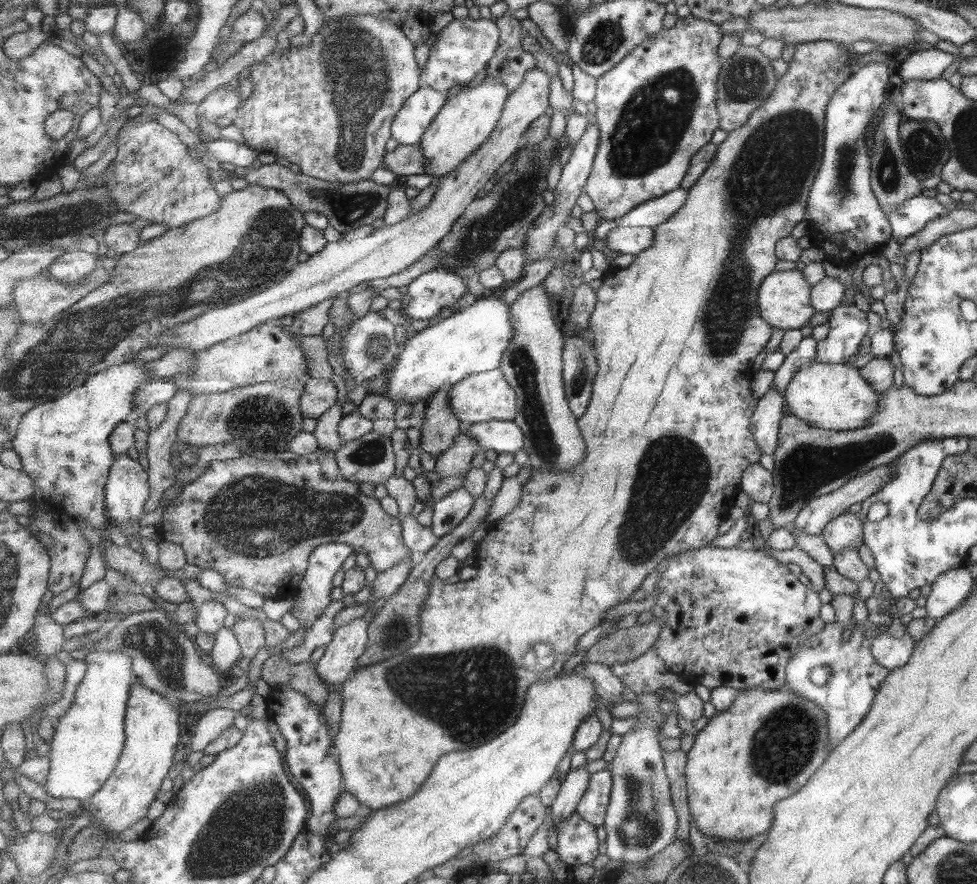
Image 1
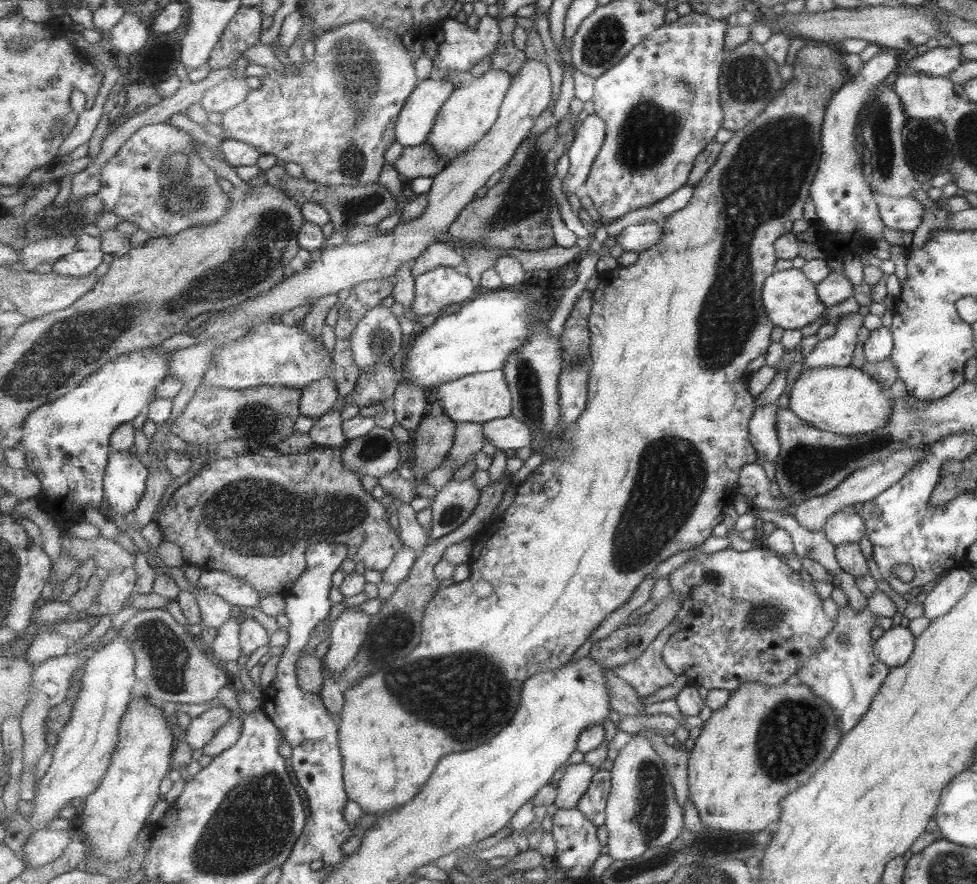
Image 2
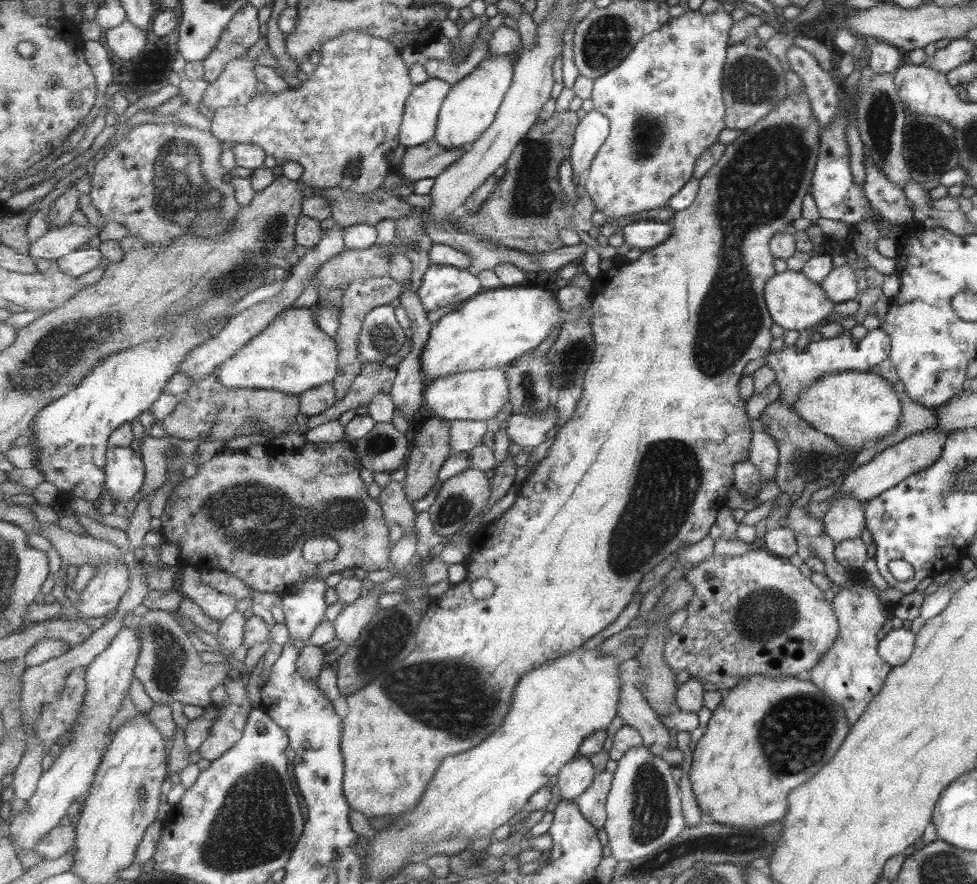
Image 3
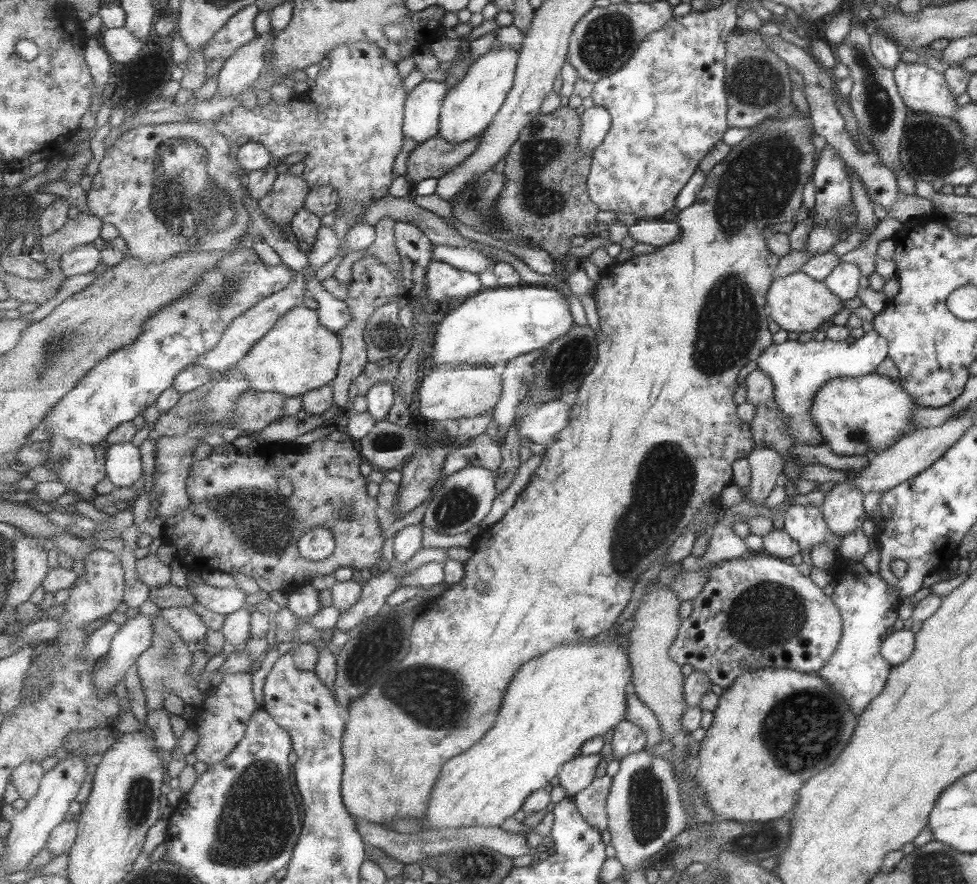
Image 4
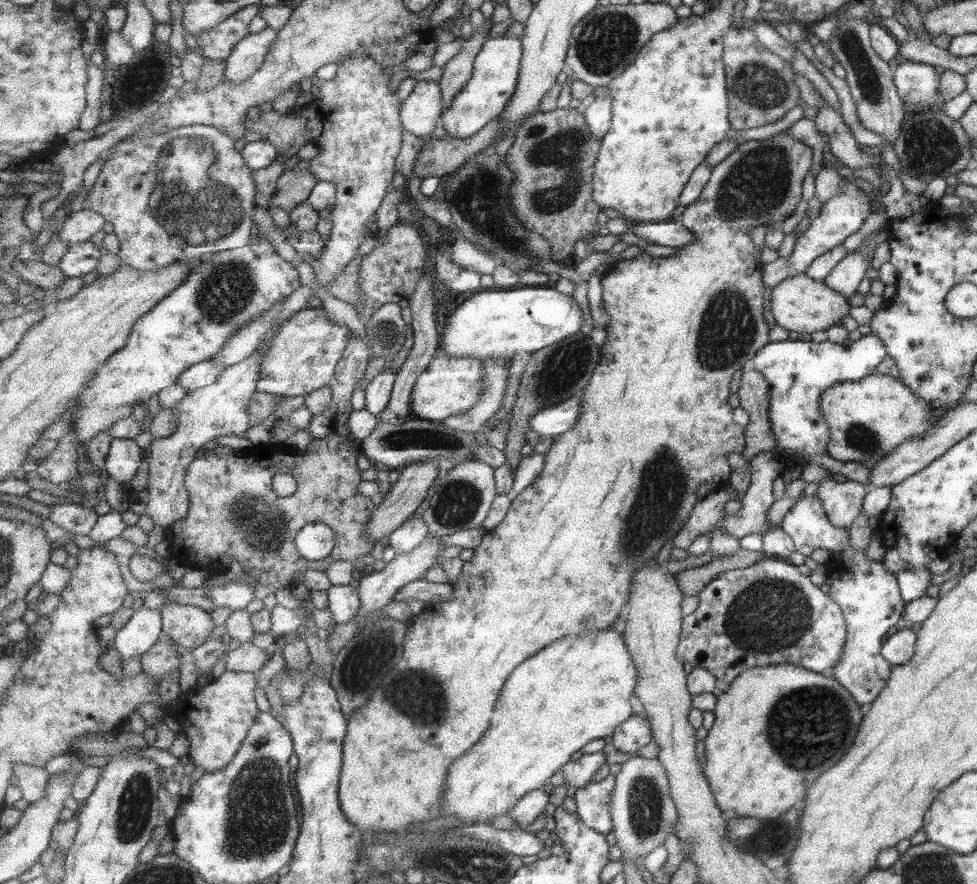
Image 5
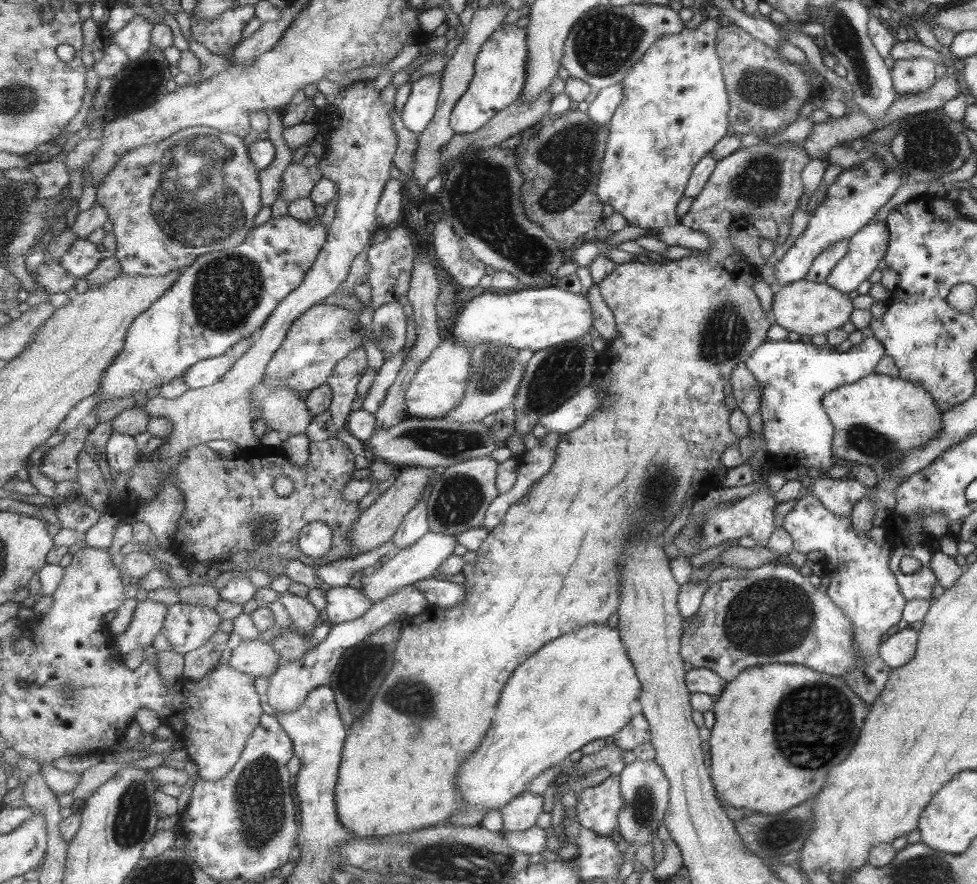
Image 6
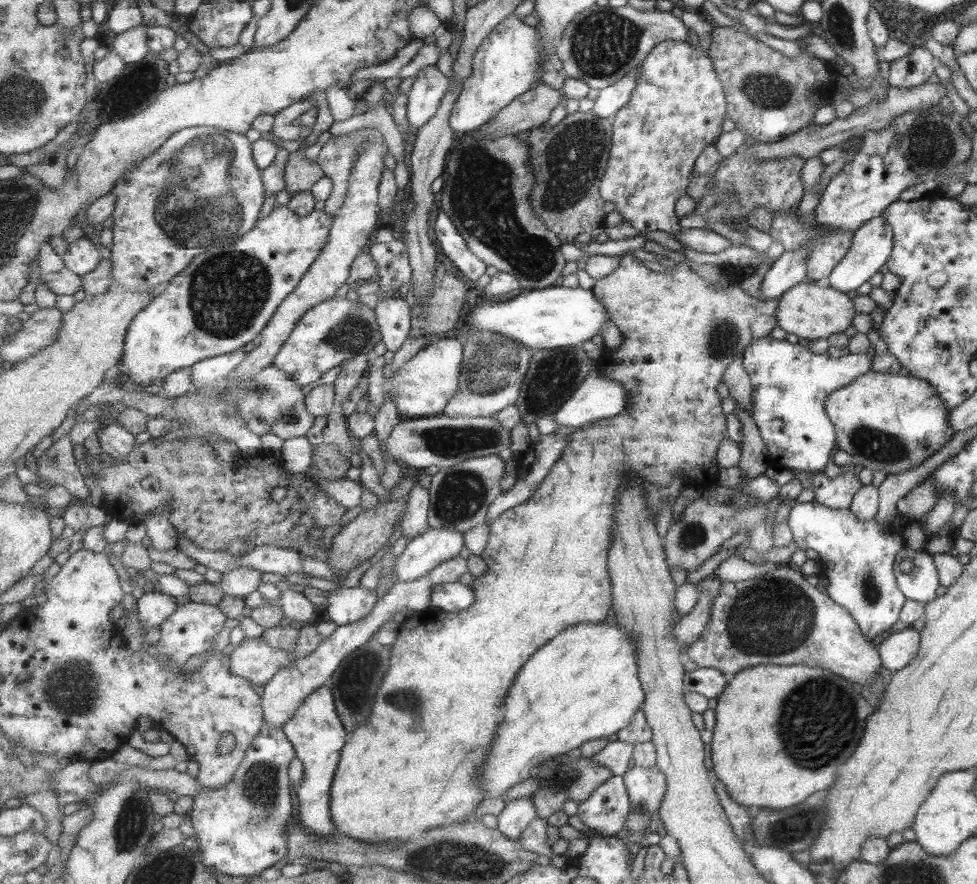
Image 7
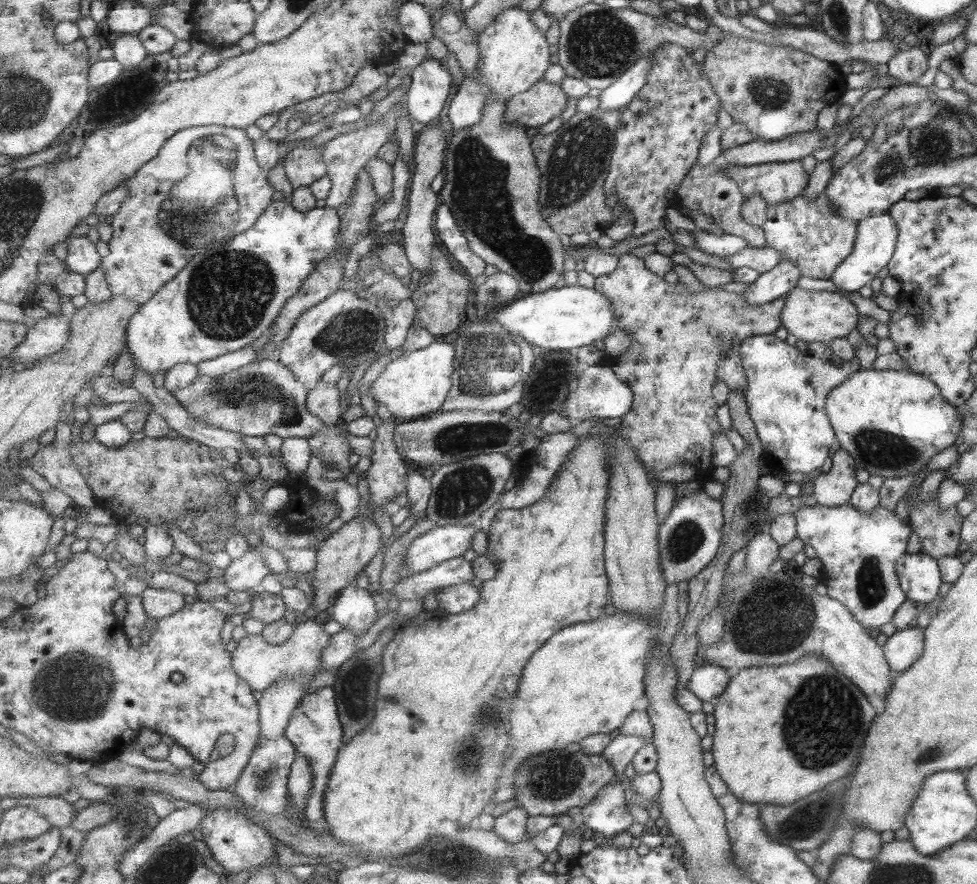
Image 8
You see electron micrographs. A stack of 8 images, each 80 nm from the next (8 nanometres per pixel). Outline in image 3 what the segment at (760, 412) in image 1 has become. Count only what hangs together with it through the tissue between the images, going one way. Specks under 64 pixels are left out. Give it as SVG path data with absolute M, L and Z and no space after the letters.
M751 420L753 434L750 438L750 458L748 461L755 465L760 472L762 486L768 478L775 479L776 466L778 463L778 448L769 433L762 429L759 420Z

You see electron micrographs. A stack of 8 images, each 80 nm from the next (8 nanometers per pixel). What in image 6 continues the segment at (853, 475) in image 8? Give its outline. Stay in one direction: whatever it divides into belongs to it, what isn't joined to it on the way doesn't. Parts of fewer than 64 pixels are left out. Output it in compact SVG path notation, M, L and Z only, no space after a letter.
M850 476L840 479L815 477L810 489L810 494L818 497L834 516L847 516L847 518L857 501L868 493L866 485Z

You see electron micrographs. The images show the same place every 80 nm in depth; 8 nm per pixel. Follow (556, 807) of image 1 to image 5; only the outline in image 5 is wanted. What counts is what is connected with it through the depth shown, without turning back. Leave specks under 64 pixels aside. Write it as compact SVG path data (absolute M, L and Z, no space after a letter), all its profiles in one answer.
M601 752L594 754L583 754L575 762L567 764L563 769L566 784L573 786L575 789L585 788L595 774L606 764L607 756Z

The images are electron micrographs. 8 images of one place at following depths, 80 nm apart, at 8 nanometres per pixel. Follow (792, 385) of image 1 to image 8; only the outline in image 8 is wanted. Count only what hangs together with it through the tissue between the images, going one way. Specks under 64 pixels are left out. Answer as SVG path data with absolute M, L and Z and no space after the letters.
M861 368L850 374L845 383L827 396L825 410L838 437L837 448L854 457L858 471L865 470L871 476L883 478L897 478L919 472L934 454L957 442L955 438L961 428L955 406L943 398L938 386L927 377L908 370L877 371Z

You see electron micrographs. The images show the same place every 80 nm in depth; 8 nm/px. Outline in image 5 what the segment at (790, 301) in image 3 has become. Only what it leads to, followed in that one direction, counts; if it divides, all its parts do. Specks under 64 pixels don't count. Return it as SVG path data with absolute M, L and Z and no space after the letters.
M804 273L799 276L791 276L791 278L786 277L773 287L769 306L777 326L799 334L826 331L839 320L848 317L851 308L848 298L835 293L833 289L827 288L819 281L811 280Z

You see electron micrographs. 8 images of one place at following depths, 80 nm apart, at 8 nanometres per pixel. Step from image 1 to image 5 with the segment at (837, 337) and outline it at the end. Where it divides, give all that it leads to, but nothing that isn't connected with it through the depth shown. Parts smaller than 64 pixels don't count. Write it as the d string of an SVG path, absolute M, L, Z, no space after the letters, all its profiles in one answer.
M865 334L857 340L854 340L850 345L844 346L841 343L833 341L799 341L799 340L783 340L783 342L771 342L761 348L753 359L749 361L747 367L753 368L762 374L762 377L767 381L767 388L769 388L770 404L767 409L770 414L772 424L772 435L774 436L774 451L779 454L782 451L787 453L796 452L803 456L812 456L812 461L807 462L819 464L830 473L841 474L845 476L845 480L853 480L859 484L866 485L869 469L859 462L841 462L831 457L820 457L822 453L826 452L827 443L830 440L829 432L827 430L826 421L823 420L822 413L819 408L819 398L822 393L831 388L833 384L839 382L857 382L864 376L876 372L876 367L883 359L886 358L886 345L879 340L878 336L873 334Z

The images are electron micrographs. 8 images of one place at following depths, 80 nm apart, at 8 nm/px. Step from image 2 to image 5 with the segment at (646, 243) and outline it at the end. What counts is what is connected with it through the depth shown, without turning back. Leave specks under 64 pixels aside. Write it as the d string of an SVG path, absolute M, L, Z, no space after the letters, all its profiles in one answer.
M673 220L634 224L630 230L639 238L648 240L652 244L674 249L681 248L685 243L692 241L690 232L679 222Z

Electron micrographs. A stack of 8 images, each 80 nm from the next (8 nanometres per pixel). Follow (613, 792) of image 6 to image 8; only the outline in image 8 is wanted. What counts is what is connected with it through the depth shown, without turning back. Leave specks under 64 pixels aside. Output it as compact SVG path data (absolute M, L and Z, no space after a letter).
M615 781L599 792L591 804L582 808L580 817L583 823L608 838L625 832L633 824L633 816L629 814L629 808L625 804L626 784Z

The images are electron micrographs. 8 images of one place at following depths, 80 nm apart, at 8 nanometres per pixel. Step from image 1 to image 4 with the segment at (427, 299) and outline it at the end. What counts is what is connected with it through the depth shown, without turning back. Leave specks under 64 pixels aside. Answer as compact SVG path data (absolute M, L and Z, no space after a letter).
M433 258L427 273L427 284L424 295L436 305L451 298L473 297L483 291L478 274L457 269Z

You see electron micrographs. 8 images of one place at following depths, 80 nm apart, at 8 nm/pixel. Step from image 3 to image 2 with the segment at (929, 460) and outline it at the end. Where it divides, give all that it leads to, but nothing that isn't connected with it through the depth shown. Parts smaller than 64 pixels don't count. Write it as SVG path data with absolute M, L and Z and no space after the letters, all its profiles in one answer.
M926 444L917 446L904 446L901 450L896 450L887 458L880 458L877 462L855 470L853 474L842 480L837 487L832 488L822 496L814 496L806 501L802 501L799 506L793 510L792 515L795 520L809 532L818 532L823 529L825 521L839 512L846 506L852 506L856 502L866 503L868 500L875 498L885 489L895 484L906 472L913 466L913 463L922 455L922 450Z

